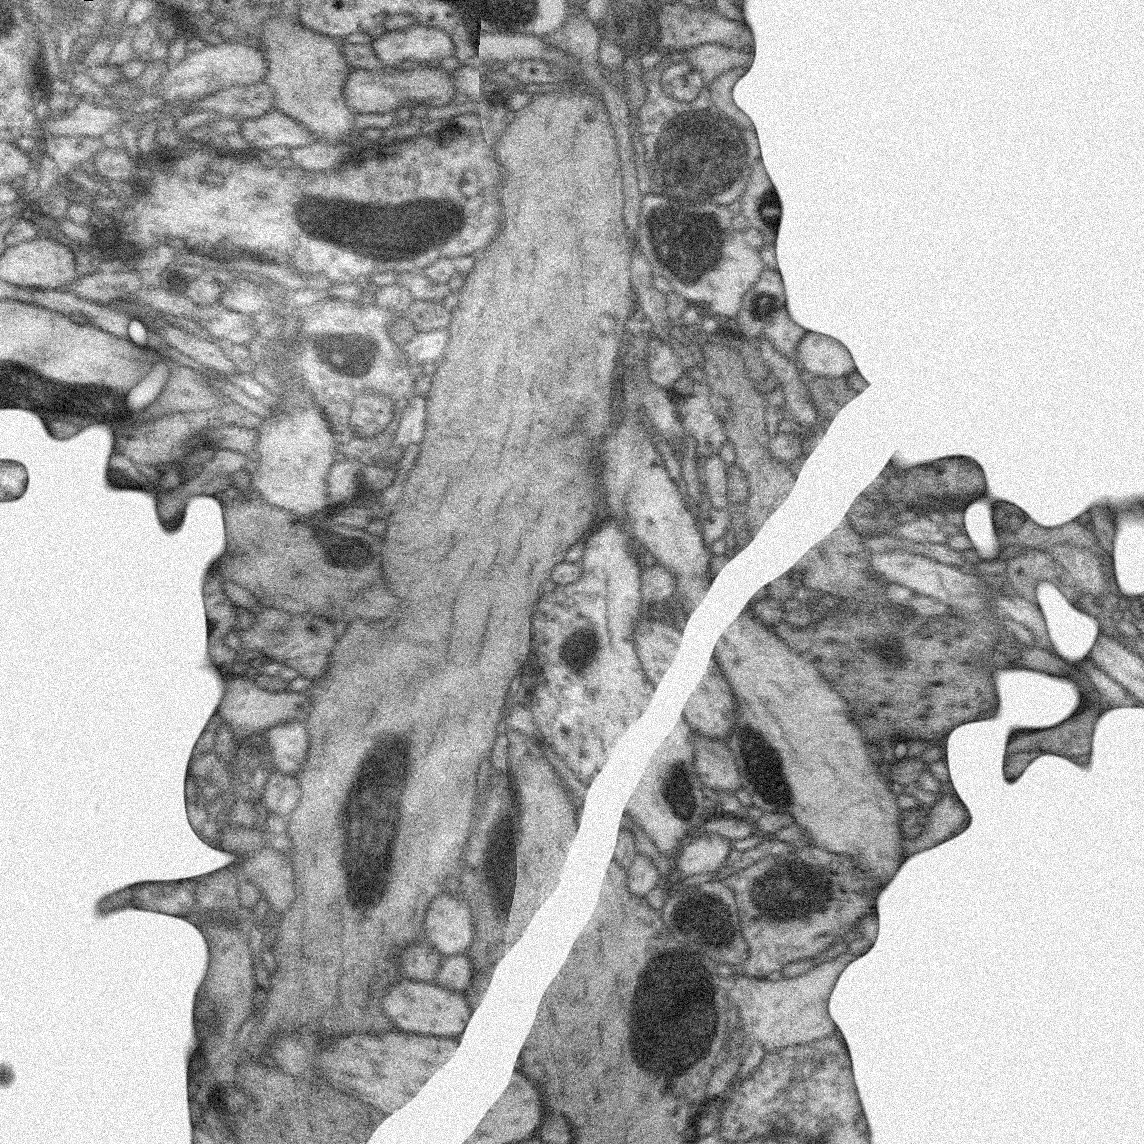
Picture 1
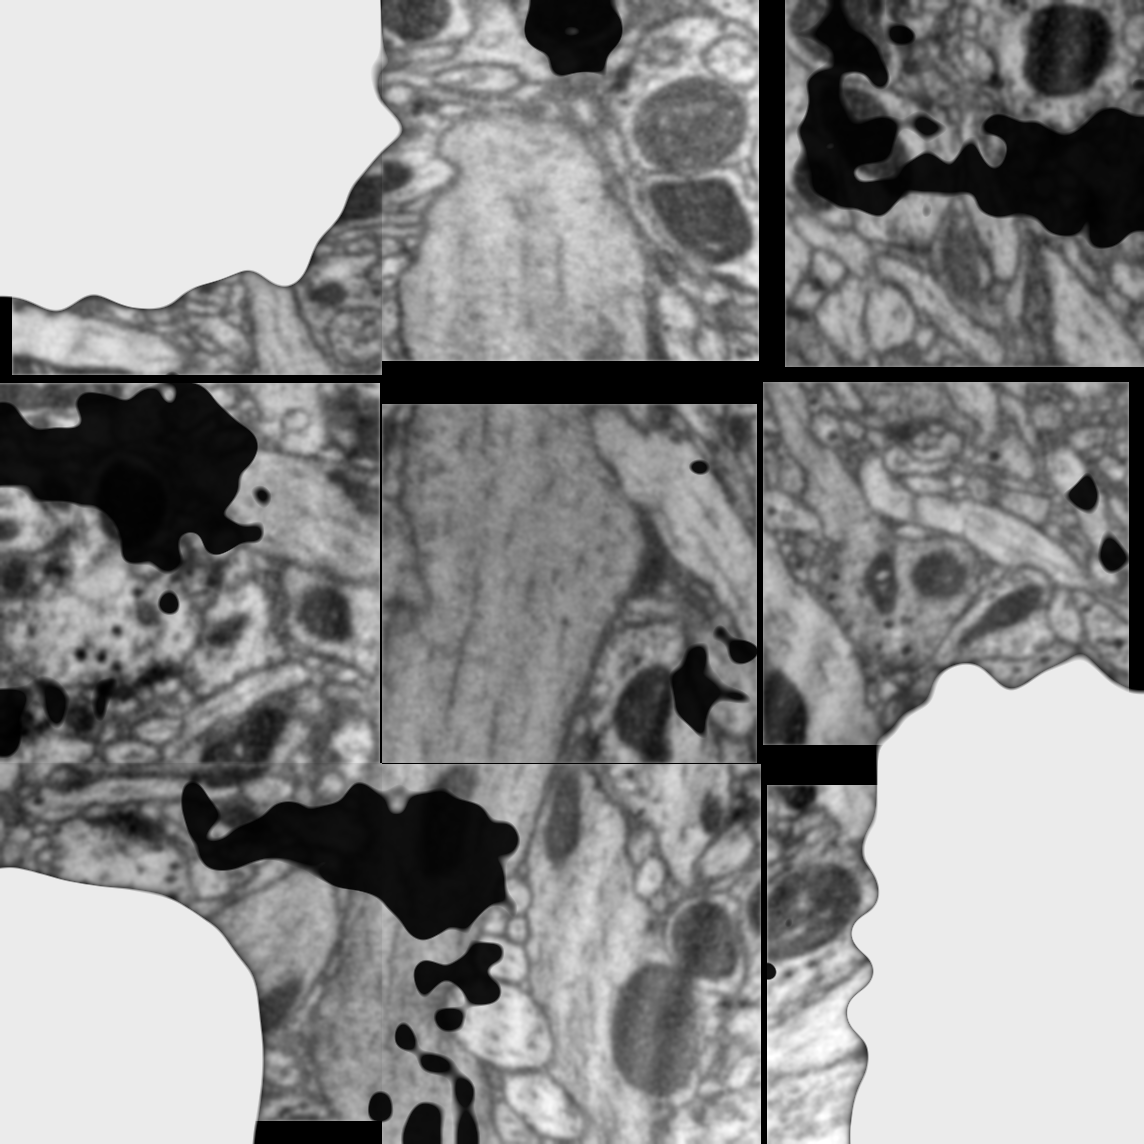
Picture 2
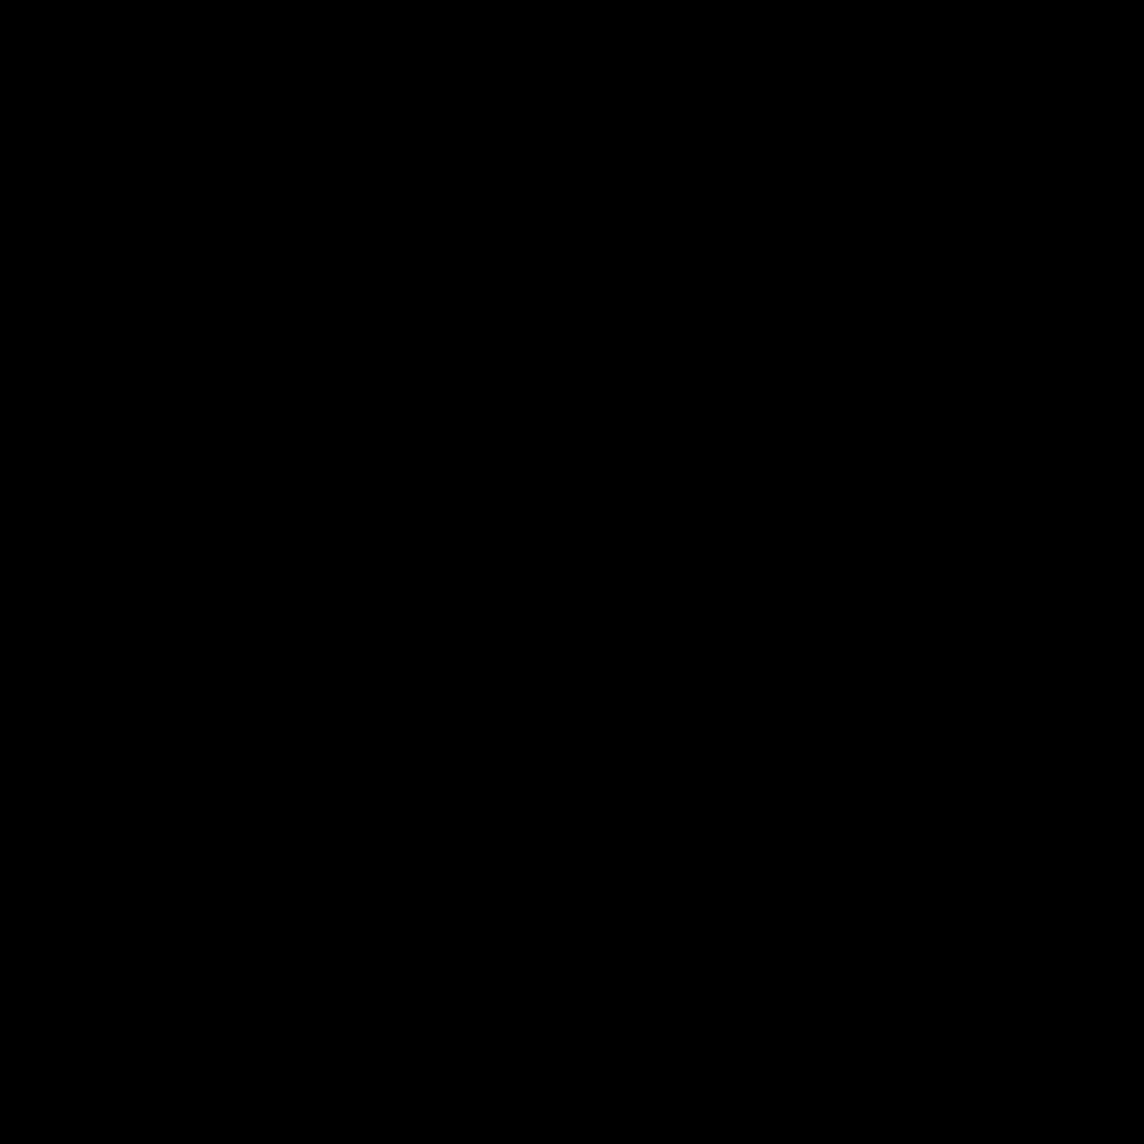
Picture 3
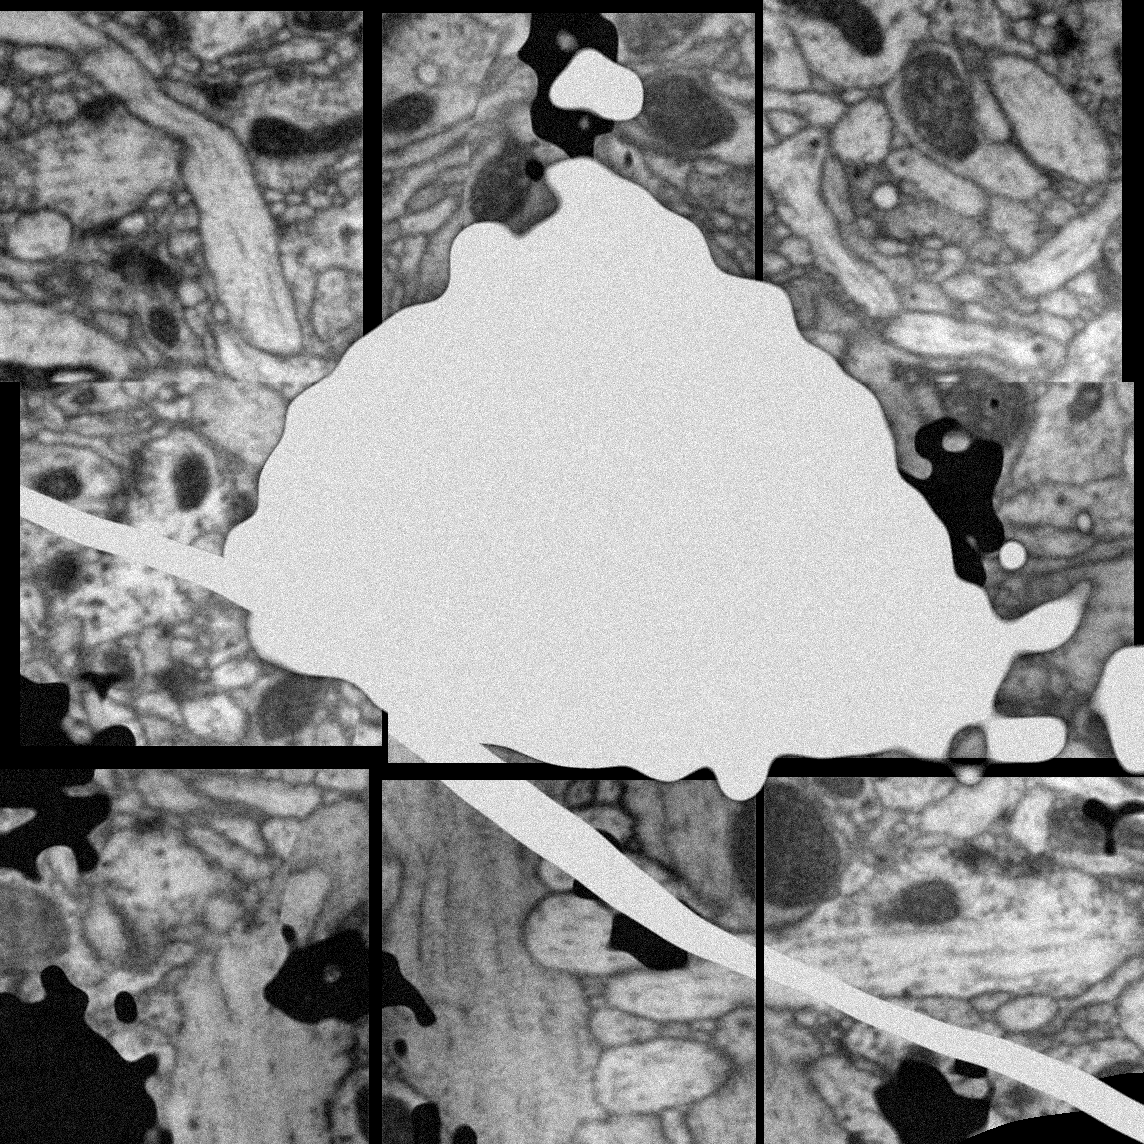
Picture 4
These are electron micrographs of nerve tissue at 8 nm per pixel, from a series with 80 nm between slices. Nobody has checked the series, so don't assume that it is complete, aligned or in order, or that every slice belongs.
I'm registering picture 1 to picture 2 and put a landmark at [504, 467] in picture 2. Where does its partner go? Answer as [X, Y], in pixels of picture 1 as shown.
[479, 509]

